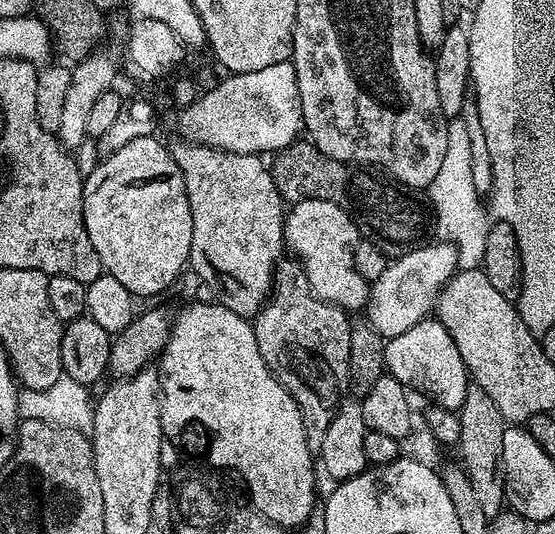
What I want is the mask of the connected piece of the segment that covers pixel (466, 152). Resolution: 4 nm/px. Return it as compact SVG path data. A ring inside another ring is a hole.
M460 117L452 118L447 123L444 159L440 171L427 187L427 198L434 217L435 214L437 216L436 235L455 246L459 270L478 269L483 263L486 237L493 220L486 207L481 206L481 196L473 185L470 139Z

